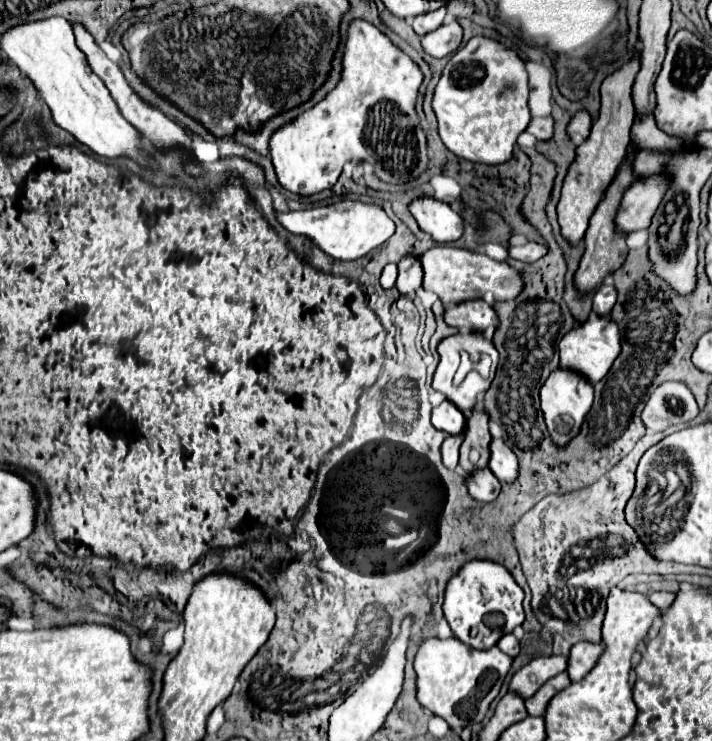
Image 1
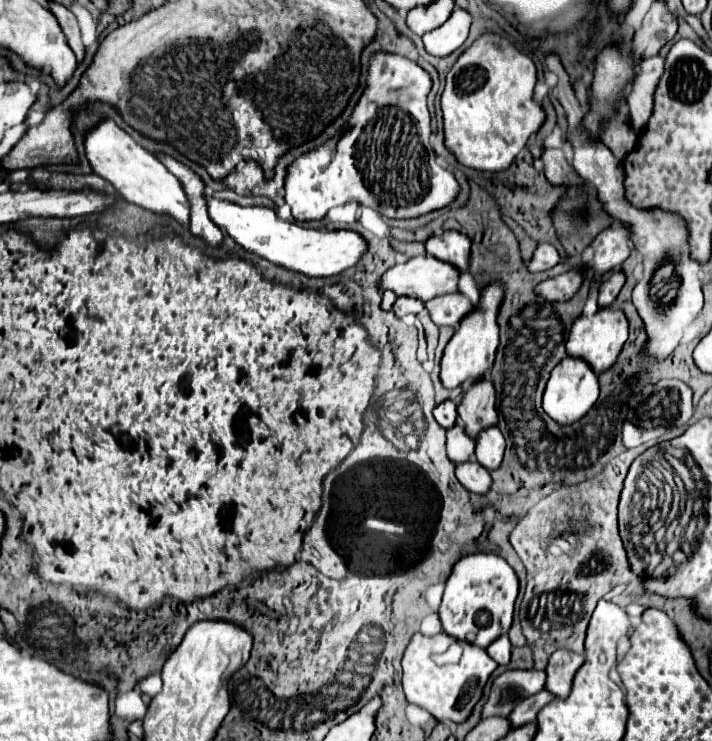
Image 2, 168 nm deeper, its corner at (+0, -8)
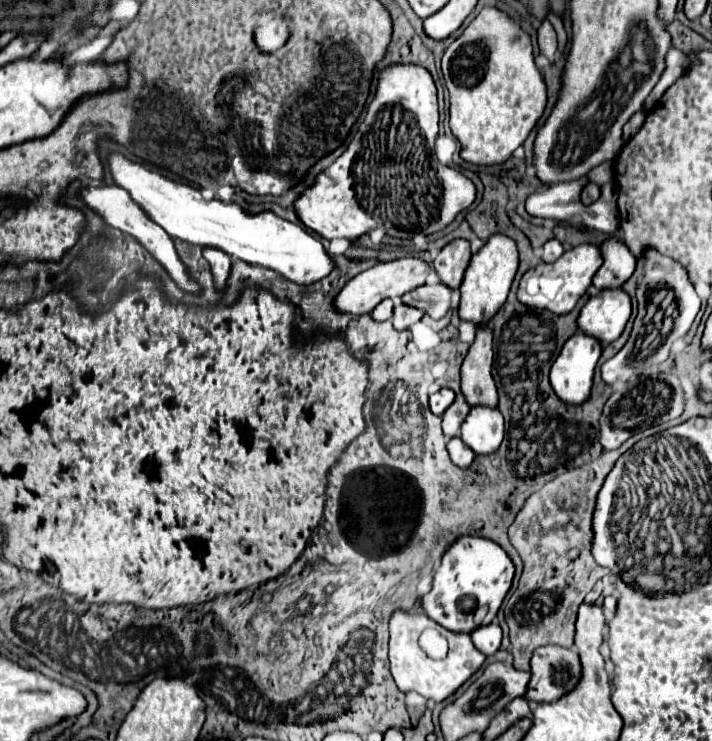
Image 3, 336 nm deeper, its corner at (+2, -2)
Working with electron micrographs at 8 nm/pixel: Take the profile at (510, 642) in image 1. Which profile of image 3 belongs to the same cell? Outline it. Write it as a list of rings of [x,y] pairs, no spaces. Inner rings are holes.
[[[492,621],[490,625],[484,625],[484,627],[478,627],[470,633],[472,637],[472,643],[484,653],[484,655],[494,655],[500,647],[500,641],[502,641],[502,629],[496,621]]]

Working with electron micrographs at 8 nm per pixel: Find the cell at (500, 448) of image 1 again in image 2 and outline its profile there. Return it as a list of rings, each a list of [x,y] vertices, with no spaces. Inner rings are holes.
[[[490,427],[482,431],[476,439],[476,459],[488,471],[500,467],[504,457],[504,437],[498,427]]]

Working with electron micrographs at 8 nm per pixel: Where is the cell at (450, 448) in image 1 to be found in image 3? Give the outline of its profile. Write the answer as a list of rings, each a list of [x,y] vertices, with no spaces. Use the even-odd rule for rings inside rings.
[[[458,395],[452,403],[452,407],[442,415],[442,429],[446,437],[460,435],[460,425],[464,423],[466,415],[470,413],[470,405],[466,405],[466,399]]]

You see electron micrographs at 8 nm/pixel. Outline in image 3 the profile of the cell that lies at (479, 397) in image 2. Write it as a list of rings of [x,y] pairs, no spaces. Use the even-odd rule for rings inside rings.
[[[492,327],[476,329],[476,339],[462,363],[462,393],[468,405],[498,405],[498,393],[492,379]]]

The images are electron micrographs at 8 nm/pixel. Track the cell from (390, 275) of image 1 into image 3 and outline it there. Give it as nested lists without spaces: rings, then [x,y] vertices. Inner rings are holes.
[[[386,299],[386,301],[382,301],[376,309],[374,309],[374,313],[372,313],[372,317],[374,317],[374,321],[388,321],[390,317],[392,317],[392,309],[394,309],[394,305],[392,305],[392,301],[390,299]]]

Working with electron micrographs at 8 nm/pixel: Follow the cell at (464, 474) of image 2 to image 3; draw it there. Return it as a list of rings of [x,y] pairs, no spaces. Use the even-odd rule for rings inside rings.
[[[452,437],[448,439],[448,445],[446,445],[448,453],[450,453],[450,459],[454,465],[466,469],[470,467],[470,463],[474,461],[474,451],[460,439],[460,437]]]

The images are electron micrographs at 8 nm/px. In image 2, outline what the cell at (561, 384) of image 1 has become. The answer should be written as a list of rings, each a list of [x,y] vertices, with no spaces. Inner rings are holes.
[[[562,359],[554,369],[552,375],[546,383],[546,391],[544,391],[544,399],[542,399],[542,409],[560,425],[572,425],[576,421],[580,421],[590,407],[596,403],[598,399],[598,377],[594,375],[594,371],[590,369],[590,365],[582,359]]]

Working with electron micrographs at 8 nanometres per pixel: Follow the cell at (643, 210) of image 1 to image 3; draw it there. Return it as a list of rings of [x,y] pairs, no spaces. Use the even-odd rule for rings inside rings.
[[[578,245],[572,251],[566,251],[554,263],[540,263],[534,269],[528,269],[518,285],[518,301],[528,309],[542,309],[550,313],[570,313],[578,299],[588,291],[592,285],[592,277],[602,265],[602,257],[596,245]]]

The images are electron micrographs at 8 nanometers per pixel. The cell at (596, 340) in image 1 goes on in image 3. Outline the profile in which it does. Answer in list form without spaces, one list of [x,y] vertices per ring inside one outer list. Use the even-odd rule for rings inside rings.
[[[602,289],[596,297],[590,297],[578,317],[582,333],[596,337],[602,345],[612,343],[624,331],[632,305],[624,289]]]

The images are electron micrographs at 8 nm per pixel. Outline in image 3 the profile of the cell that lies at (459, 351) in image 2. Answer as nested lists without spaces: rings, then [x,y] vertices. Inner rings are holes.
[[[502,233],[492,235],[470,259],[470,265],[464,273],[464,281],[460,285],[462,301],[460,301],[460,319],[472,321],[474,325],[488,323],[496,311],[502,307],[502,303],[508,297],[512,279],[518,269],[518,249],[510,237],[504,237]]]

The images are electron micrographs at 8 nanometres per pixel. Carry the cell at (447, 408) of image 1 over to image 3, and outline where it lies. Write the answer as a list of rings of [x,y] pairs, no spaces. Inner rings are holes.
[[[440,389],[434,395],[430,395],[430,409],[434,415],[442,415],[454,401],[454,391]]]

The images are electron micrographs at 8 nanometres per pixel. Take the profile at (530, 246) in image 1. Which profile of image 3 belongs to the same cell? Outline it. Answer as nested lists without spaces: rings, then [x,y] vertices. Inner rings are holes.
[[[554,237],[554,239],[550,239],[550,241],[544,245],[544,255],[542,255],[542,261],[544,261],[544,263],[554,263],[554,261],[556,261],[562,253],[564,253],[564,249],[562,249],[560,241]]]

